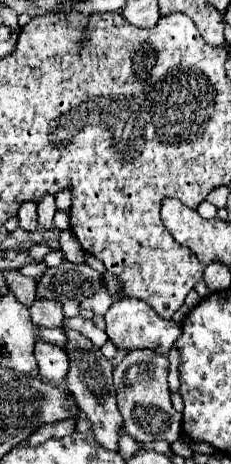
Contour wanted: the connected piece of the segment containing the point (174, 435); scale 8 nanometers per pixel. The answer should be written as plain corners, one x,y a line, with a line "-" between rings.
130,350
114,368
114,382
122,382
122,394
118,392
118,410
122,412
124,428
132,438
142,442
166,440
168,444
180,438
182,416
170,402
168,358
164,354
158,354
156,350

